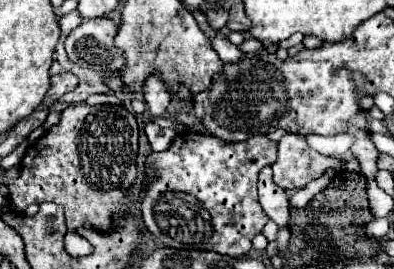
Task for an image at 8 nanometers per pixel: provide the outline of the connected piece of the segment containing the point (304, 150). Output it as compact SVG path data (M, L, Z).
M284 135L278 143L278 159L272 165L272 181L282 189L304 187L308 181L318 179L324 169L332 167L332 157L314 151L302 135Z

